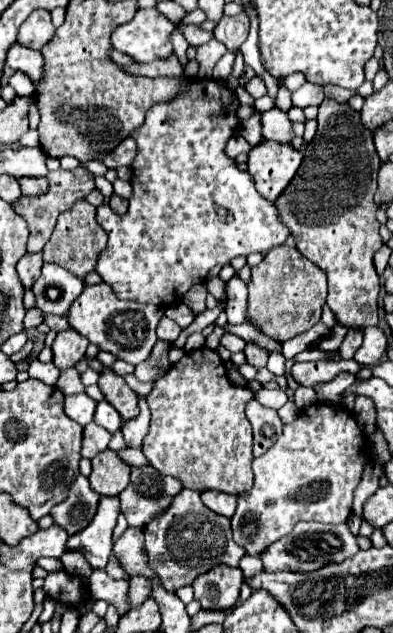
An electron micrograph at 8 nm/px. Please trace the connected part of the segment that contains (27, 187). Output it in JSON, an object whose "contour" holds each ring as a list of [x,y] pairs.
{"contour":[[[20,179],[20,187],[22,187],[22,195],[36,197],[48,191],[48,181],[46,179]]]}

